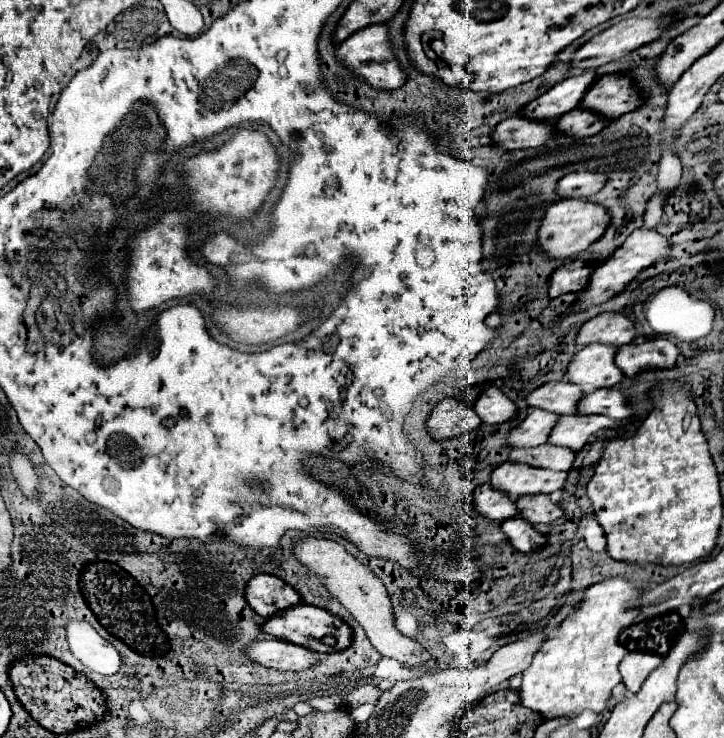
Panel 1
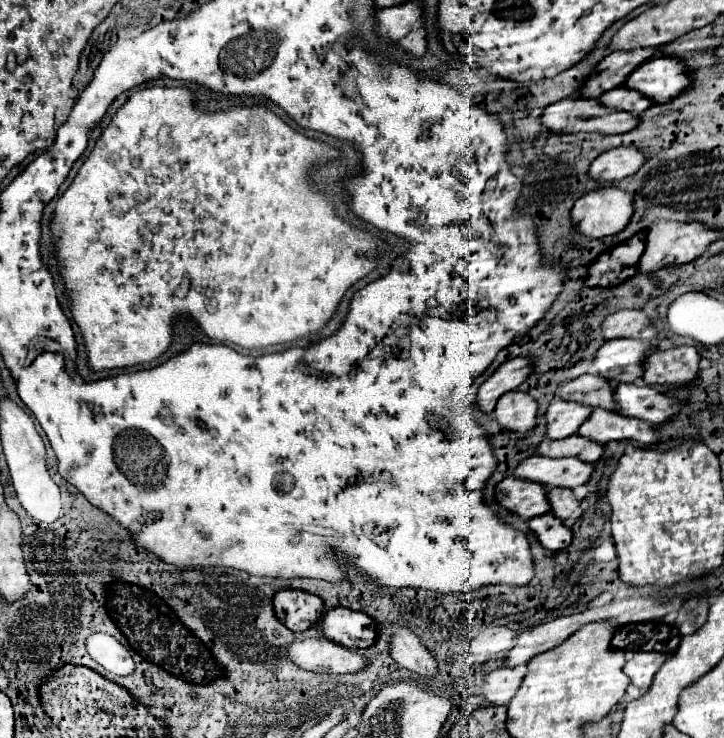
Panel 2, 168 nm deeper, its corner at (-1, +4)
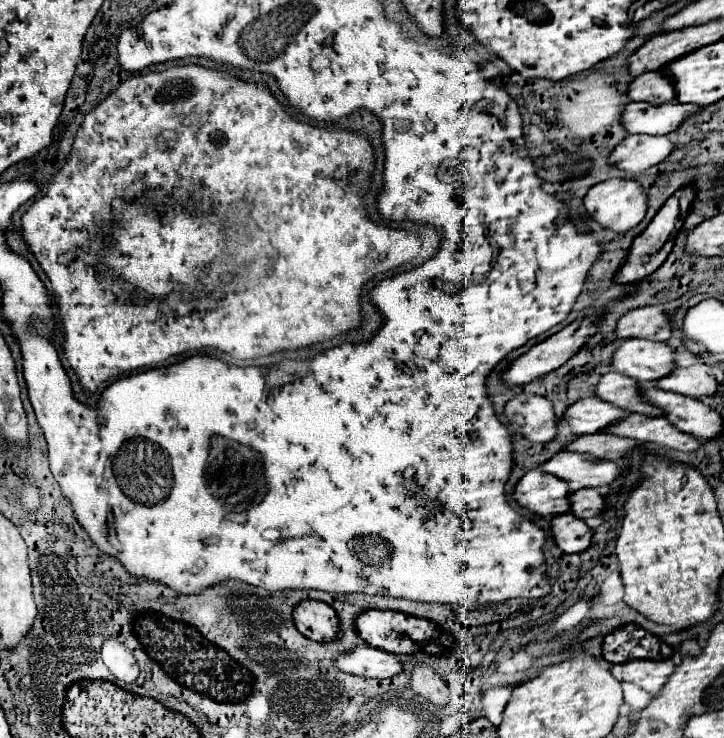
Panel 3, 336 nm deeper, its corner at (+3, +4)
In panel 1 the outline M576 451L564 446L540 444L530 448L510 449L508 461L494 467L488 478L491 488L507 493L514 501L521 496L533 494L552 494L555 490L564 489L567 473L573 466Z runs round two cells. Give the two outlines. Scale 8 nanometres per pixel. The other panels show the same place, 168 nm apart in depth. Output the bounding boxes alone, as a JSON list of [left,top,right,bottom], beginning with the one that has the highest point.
[[508,443,575,471],[488,461,568,501]]

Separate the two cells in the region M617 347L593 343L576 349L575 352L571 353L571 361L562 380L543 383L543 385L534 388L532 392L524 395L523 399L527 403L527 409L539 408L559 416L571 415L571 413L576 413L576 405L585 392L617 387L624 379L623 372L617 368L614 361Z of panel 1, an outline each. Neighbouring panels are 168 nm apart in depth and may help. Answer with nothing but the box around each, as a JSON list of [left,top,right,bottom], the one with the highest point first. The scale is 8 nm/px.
[[563,344,624,392],[524,379,585,416]]

